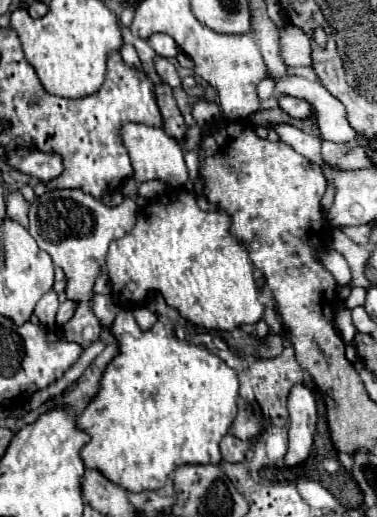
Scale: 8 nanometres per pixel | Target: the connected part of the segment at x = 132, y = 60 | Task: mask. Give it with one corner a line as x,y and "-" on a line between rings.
124,43
119,52
126,64
135,68
141,67
141,61
133,46

